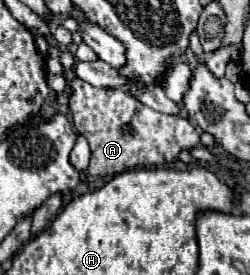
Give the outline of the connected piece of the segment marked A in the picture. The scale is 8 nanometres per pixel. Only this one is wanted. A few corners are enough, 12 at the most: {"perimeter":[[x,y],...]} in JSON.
{"perimeter":[[69,80],[91,176],[173,162],[199,144],[187,118]]}

